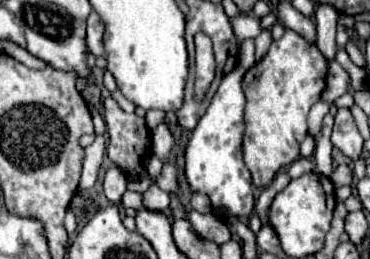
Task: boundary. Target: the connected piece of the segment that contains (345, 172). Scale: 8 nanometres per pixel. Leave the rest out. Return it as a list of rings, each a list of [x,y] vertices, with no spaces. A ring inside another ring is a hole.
[[[342,163],[342,165],[338,165],[338,167],[334,169],[334,173],[330,175],[330,179],[332,179],[334,187],[342,187],[342,185],[352,185],[352,181],[354,181],[354,173],[352,173],[350,165]]]

